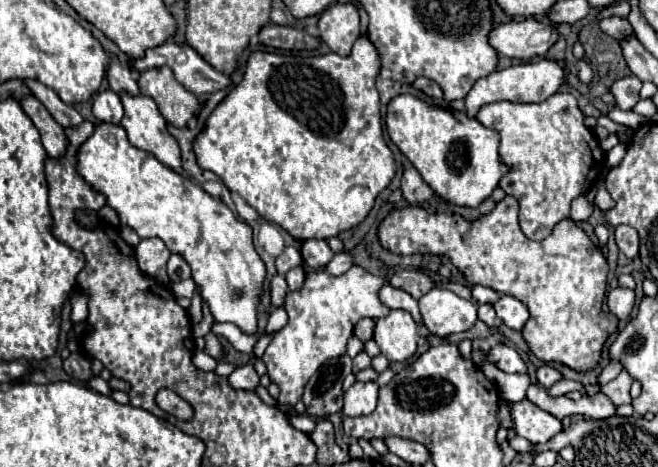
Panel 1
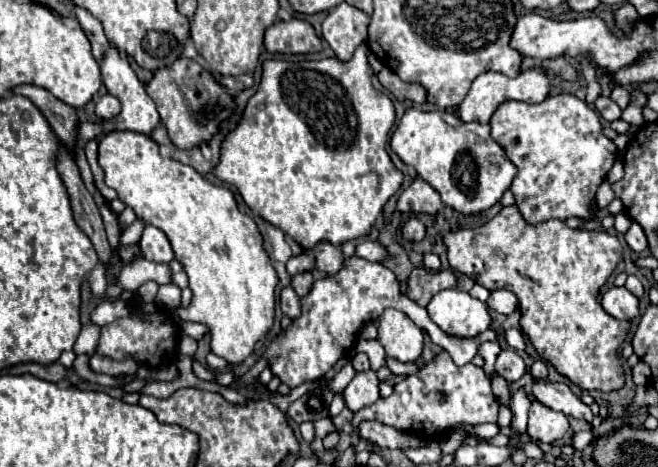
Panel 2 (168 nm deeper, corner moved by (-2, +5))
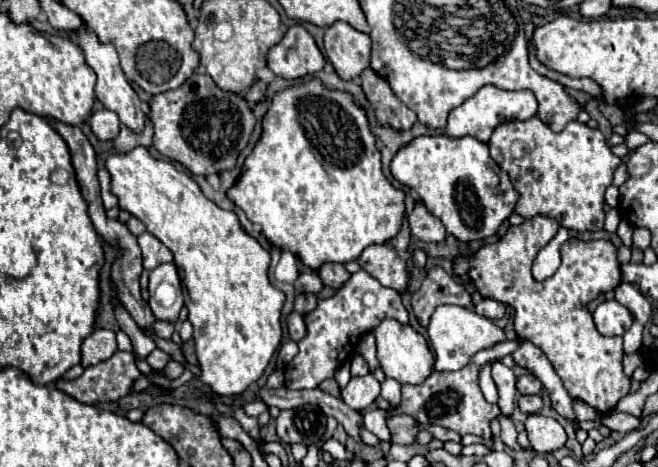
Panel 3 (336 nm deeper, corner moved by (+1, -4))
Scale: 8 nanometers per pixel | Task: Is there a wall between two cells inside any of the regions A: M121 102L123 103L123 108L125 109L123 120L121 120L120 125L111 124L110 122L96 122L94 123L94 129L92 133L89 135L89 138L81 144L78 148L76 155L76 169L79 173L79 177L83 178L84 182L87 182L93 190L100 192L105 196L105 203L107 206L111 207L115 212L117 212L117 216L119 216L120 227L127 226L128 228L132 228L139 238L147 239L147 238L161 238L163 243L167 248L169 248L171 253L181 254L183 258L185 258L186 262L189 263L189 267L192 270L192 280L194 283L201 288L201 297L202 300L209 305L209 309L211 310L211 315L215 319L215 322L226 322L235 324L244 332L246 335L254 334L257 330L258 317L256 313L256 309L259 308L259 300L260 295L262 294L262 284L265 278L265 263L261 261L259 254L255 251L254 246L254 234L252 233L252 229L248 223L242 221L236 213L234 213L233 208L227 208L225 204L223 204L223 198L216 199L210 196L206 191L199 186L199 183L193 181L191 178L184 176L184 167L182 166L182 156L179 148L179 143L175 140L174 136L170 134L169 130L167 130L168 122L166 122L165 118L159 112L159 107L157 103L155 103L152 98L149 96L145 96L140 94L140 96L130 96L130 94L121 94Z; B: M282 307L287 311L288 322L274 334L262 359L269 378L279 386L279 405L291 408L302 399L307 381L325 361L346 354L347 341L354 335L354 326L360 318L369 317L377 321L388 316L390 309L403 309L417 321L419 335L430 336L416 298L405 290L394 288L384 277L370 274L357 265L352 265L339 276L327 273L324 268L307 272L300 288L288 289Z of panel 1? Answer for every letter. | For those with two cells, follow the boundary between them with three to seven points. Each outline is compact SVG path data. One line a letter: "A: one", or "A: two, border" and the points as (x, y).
A: two, border (119, 125), (126, 131), (128, 139), (134, 145), (152, 153), (162, 163), (183, 174)
B: two, border (386, 282), (378, 290), (377, 296), (389, 309)

